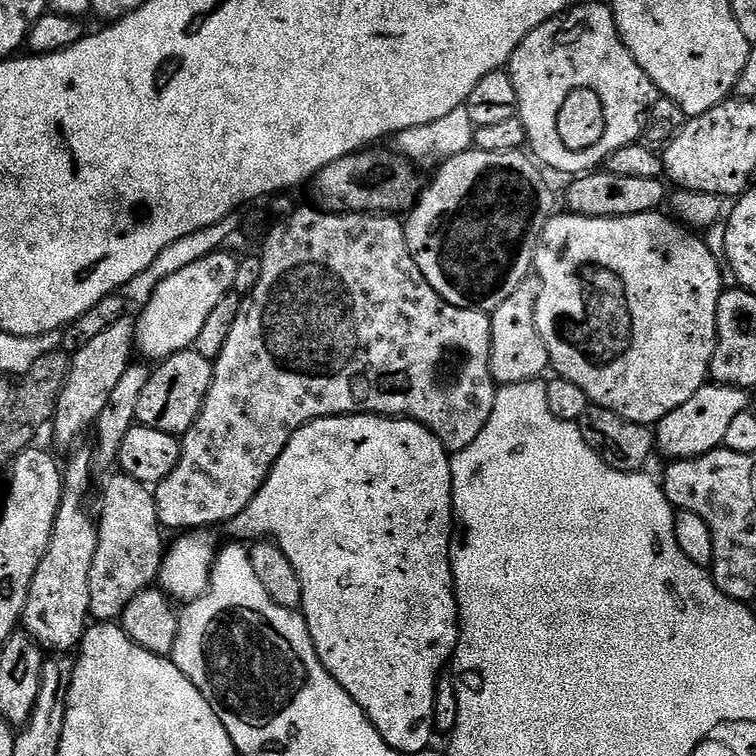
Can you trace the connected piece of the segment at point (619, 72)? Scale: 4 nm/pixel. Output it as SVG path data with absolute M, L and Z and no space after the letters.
M577 2L568 11L542 22L542 26L533 30L514 50L506 71L514 82L516 110L524 127L527 147L541 165L544 163L556 172L587 174L599 169L609 156L622 150L622 146L637 143L640 125L657 95L642 66L638 66L626 50L607 3Z

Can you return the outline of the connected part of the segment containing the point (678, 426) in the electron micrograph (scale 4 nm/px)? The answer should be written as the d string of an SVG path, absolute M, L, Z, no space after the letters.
M709 382L694 394L694 398L686 398L682 406L670 410L666 418L662 418L654 428L654 444L669 461L693 460L715 448L721 447L726 438L726 430L730 422L738 418L738 414L749 411L749 393L742 388L731 388L725 384Z

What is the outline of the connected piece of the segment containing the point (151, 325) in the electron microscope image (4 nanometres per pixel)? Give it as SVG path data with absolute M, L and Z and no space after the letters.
M228 250L211 252L206 258L198 258L194 266L186 266L178 274L170 274L170 278L158 282L154 294L150 294L150 302L143 304L140 316L135 317L135 351L139 355L141 352L148 362L163 362L176 352L189 351L214 306L233 291L237 263L237 257L232 257Z

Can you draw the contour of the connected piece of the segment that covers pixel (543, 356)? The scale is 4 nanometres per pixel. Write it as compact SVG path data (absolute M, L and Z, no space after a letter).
M521 286L518 290L514 290L514 294L510 294L510 298L506 298L506 302L502 302L502 306L498 306L490 313L492 322L490 326L490 374L500 386L540 380L543 372L547 373L550 368L546 346L536 329L536 288L528 287Z

